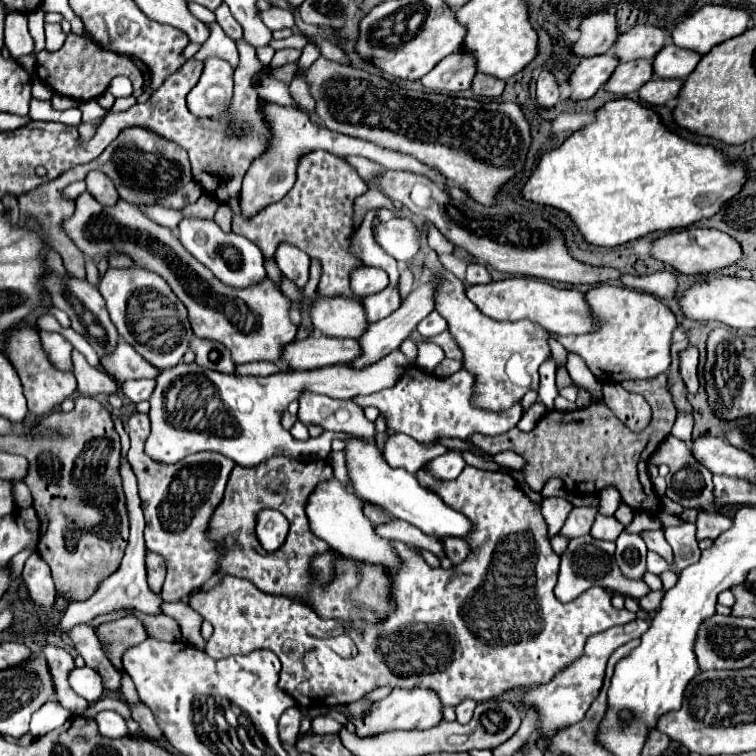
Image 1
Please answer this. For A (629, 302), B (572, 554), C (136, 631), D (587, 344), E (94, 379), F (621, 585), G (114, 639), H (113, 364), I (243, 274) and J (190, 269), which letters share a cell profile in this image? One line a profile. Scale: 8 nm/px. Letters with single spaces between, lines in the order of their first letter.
A D
B F
C G
E
H
I
J

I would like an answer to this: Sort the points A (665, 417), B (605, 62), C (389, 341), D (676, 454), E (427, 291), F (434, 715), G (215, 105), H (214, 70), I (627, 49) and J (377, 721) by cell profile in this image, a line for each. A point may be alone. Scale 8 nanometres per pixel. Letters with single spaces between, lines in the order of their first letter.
A
B
C E
D
F J
G H
I

